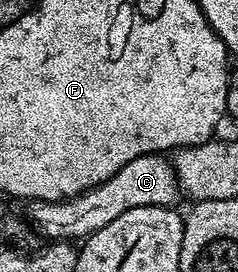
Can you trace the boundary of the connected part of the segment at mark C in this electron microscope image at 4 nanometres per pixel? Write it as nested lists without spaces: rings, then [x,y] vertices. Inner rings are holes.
[[[163,154],[134,157],[130,165],[122,165],[114,177],[102,181],[97,187],[83,191],[60,203],[51,203],[41,199],[27,204],[27,218],[33,228],[48,241],[83,241],[98,233],[102,225],[110,225],[114,217],[122,217],[126,209],[139,207],[172,207],[178,196],[176,173],[171,162]]]

